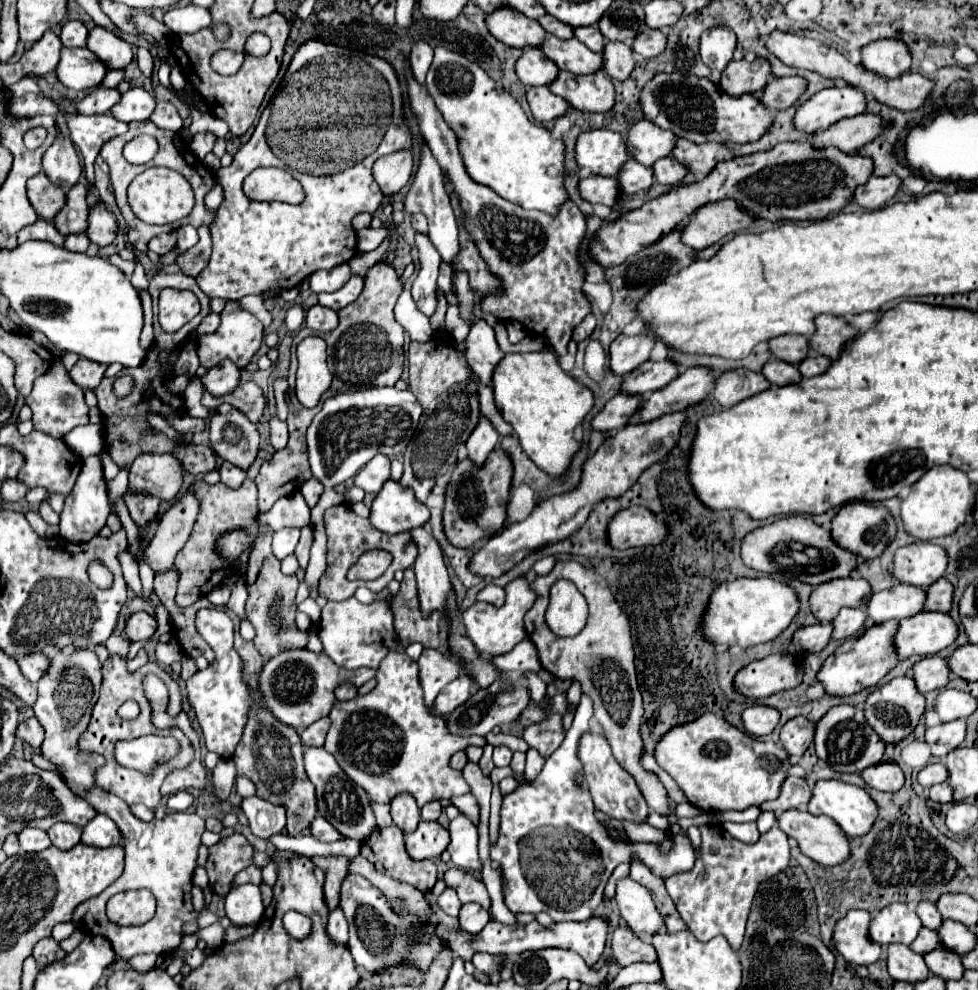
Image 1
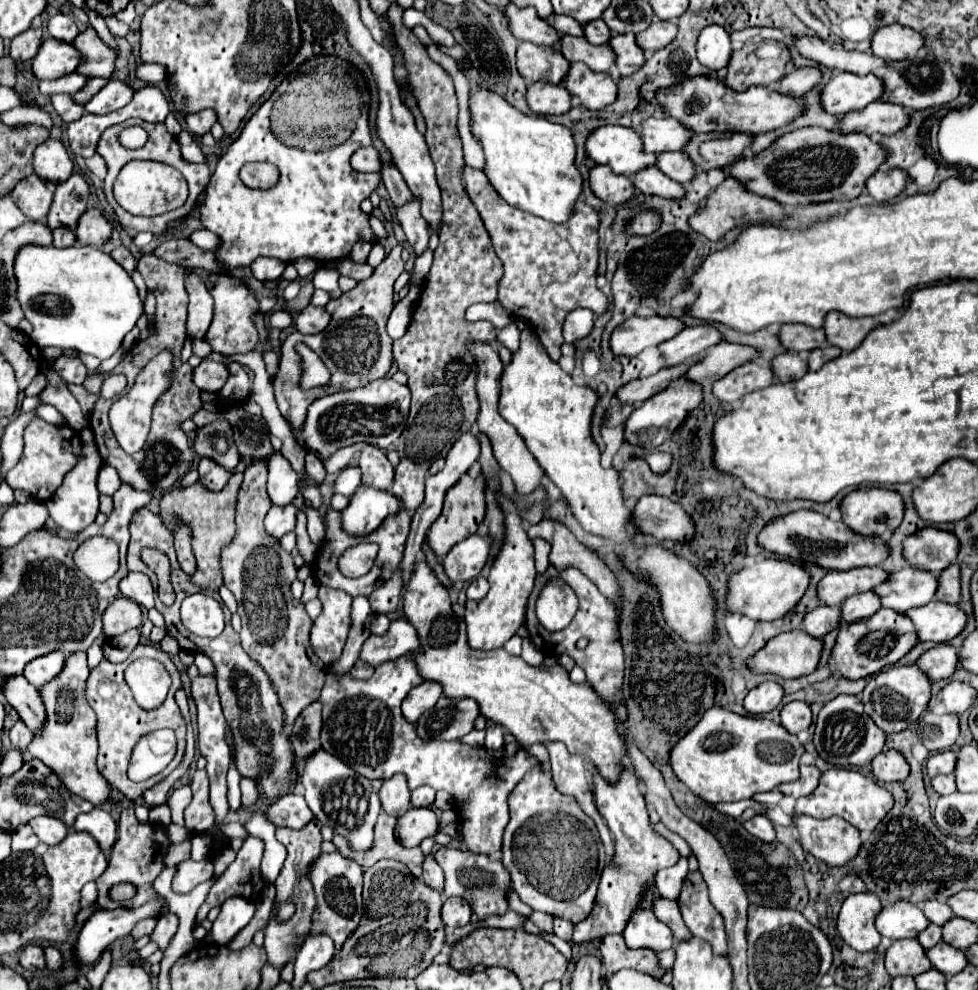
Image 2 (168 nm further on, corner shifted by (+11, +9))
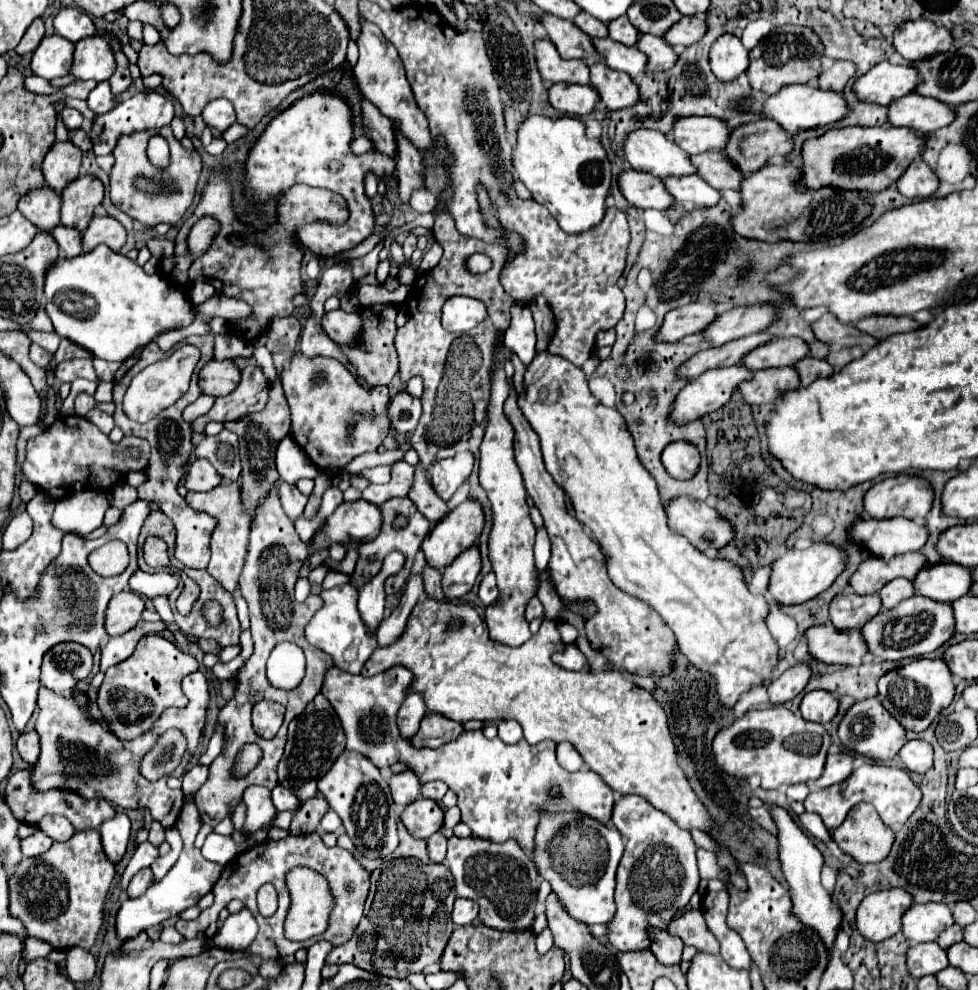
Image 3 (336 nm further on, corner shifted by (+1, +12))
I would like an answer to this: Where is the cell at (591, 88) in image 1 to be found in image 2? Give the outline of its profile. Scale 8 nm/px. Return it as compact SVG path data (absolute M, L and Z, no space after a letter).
M571 63L561 85L587 109L603 109L617 99L617 85L609 73L595 73L585 63Z

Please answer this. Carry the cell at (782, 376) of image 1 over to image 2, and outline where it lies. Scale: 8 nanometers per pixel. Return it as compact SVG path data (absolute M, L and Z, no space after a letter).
M781 353L771 361L771 369L773 375L777 377L777 381L793 381L799 379L807 373L807 363L803 359L799 359L797 353Z

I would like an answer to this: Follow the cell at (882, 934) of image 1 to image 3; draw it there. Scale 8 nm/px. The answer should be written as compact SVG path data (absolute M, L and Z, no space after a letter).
M913 904L905 916L903 916L903 934L913 942L913 944L919 944L919 942L933 942L939 938L939 934L943 930L947 930L949 926L953 926L955 920L953 920L953 914L949 910L949 906L945 904Z

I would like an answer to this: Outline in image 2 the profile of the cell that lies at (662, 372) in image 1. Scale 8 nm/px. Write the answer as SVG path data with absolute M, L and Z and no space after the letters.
M699 325L699 327L683 329L673 339L661 343L657 349L665 361L665 367L673 367L701 355L701 351L717 345L719 341L721 341L721 335L713 327Z

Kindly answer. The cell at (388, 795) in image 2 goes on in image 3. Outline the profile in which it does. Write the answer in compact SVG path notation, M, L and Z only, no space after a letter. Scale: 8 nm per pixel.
M405 770L401 774L393 774L389 778L389 786L391 786L391 796L395 800L395 804L399 806L407 806L411 802L415 802L421 794L421 784L415 772Z

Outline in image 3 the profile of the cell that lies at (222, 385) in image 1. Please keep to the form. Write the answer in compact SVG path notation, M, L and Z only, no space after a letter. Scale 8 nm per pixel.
M211 360L203 366L199 374L199 388L209 396L227 396L239 386L241 372L233 360Z

